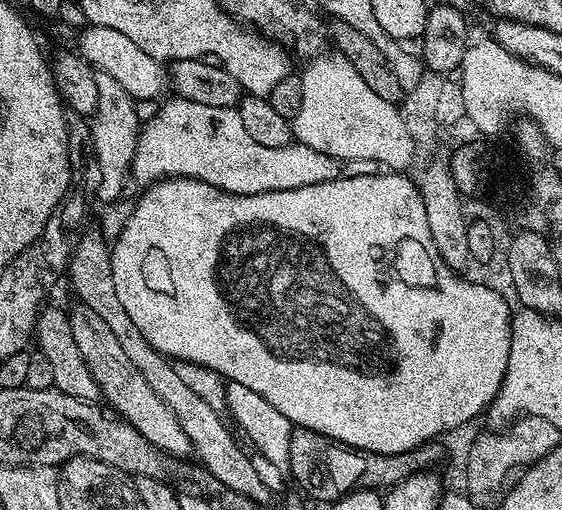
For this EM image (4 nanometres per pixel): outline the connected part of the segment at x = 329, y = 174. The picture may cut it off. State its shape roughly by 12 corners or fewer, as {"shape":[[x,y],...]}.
{"shape":[[171,100],[130,178],[231,195],[380,174],[293,141],[257,145],[234,107]]}

